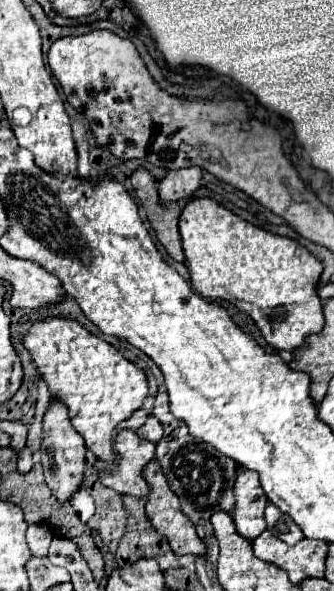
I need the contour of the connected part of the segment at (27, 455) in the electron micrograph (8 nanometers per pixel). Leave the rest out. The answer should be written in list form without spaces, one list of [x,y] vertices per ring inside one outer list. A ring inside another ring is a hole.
[[[24,446],[18,454],[18,472],[28,472],[32,468],[32,464],[34,464],[34,454],[28,446]]]

